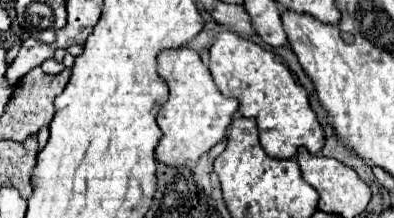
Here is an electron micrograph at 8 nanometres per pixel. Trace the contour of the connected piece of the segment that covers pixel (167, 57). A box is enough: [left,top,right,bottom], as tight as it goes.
[155,47,239,167]

